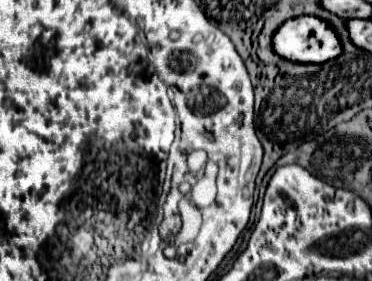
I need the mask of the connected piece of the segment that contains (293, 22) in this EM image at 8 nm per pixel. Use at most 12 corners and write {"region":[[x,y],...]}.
{"region":[[296,17],[272,35],[286,61],[324,63],[342,53],[330,25]]}

